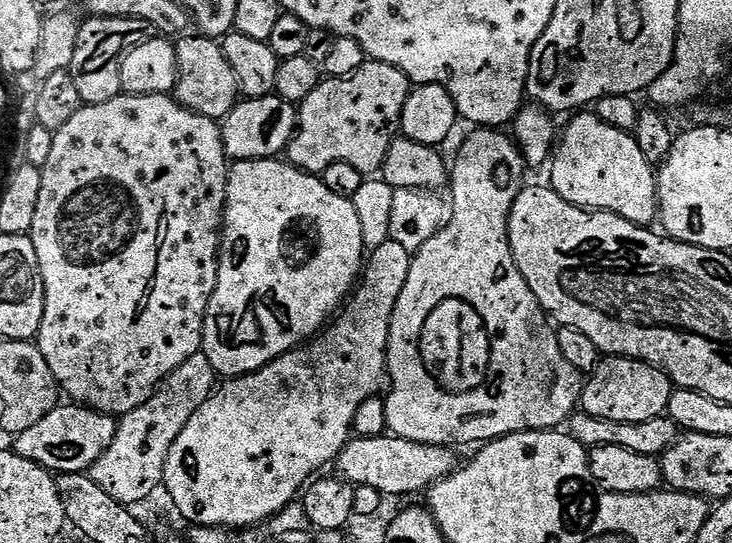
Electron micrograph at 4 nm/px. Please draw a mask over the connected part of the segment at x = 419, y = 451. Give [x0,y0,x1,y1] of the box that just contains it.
[338,434,458,497]

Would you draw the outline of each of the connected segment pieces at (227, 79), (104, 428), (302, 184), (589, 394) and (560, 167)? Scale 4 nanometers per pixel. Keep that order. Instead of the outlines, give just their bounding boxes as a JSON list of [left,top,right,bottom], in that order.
[[174,34,241,122],[14,404,117,474],[204,158,366,378],[580,356,674,422],[550,110,660,225]]

